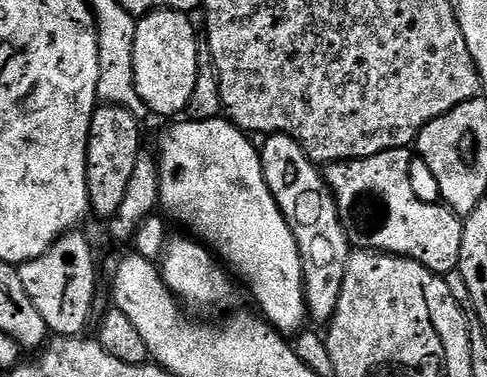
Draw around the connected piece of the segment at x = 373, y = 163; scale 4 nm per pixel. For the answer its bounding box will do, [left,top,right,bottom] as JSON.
[325,149,463,275]

